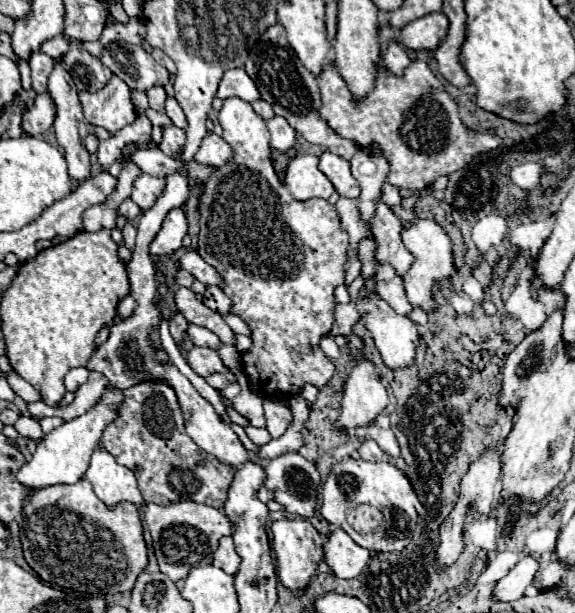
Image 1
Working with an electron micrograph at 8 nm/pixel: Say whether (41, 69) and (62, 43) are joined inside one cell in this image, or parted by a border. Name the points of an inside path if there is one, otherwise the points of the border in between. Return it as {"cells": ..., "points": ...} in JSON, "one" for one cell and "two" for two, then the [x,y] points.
{"cells":"two","points":[[39,51],[41,53],[47,53],[51,57],[56,58]]}

